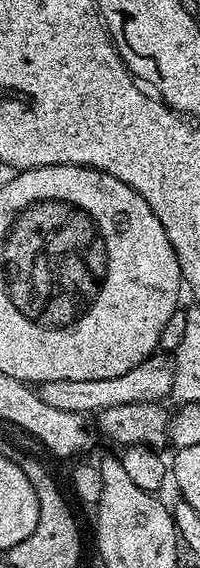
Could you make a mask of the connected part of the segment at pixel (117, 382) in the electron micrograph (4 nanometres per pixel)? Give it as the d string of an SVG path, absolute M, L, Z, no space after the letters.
M156 353L141 361L141 365L129 369L129 373L121 373L121 377L101 377L101 381L49 381L38 384L37 394L41 401L45 401L45 405L53 405L53 409L90 416L105 410L109 405L127 405L129 401L158 403L166 400L173 389L174 369L174 362L166 354Z

